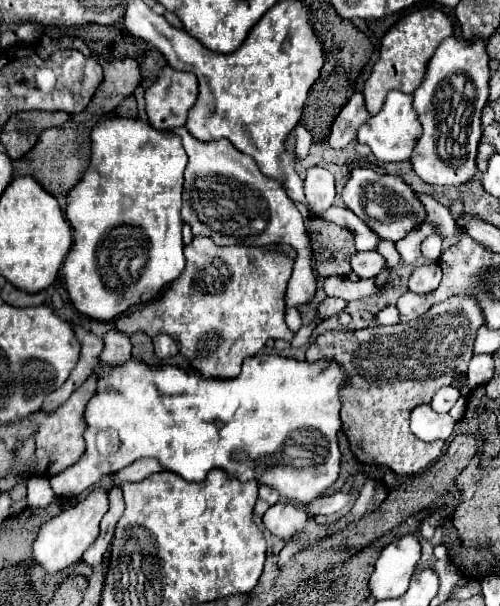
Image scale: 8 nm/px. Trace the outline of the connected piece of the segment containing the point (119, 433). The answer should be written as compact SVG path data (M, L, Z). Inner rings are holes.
M262 354L262 356L246 358L244 364L242 364L240 376L232 378L232 380L216 380L216 378L204 380L200 374L184 372L182 368L176 368L176 366L150 368L150 366L144 366L144 364L136 362L134 358L128 364L122 364L122 366L114 366L114 368L108 366L108 376L98 378L98 392L96 392L96 396L92 396L90 404L86 406L86 422L88 422L88 428L84 432L86 452L82 454L82 458L74 466L66 468L62 474L50 476L48 478L50 486L52 486L56 496L78 496L80 492L84 492L84 490L92 488L94 484L98 484L104 476L120 472L126 464L132 464L138 458L156 458L156 460L160 460L160 464L166 470L176 472L176 474L184 476L190 482L202 482L212 468L222 468L222 470L226 470L230 476L234 476L238 480L256 480L260 484L276 488L284 502L308 504L310 500L318 498L328 486L332 486L338 480L338 474L340 474L340 450L338 450L338 432L342 428L342 422L340 422L340 408L342 408L340 388L346 382L348 382L346 370L334 360L316 360L316 362L306 362L304 360L304 362L300 362L300 360L282 358L282 356L276 356L276 354Z

